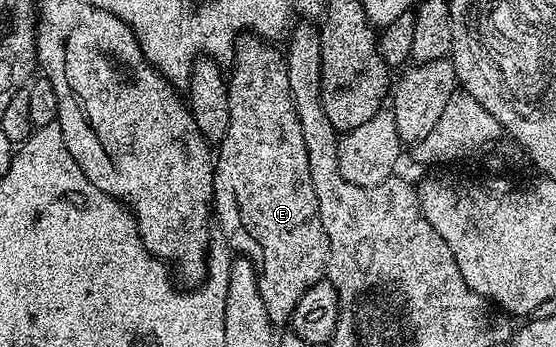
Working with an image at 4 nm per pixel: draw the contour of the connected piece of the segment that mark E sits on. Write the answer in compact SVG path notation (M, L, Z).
M244 32L235 39L235 57L233 65L229 70L229 81L227 84L227 95L229 96L229 132L222 142L217 146L217 157L214 159L215 175L213 176L213 188L215 189L215 200L213 203L213 214L217 219L217 230L225 239L228 246L235 252L247 252L251 242L259 249L257 257L257 288L261 292L261 300L265 300L265 312L269 312L272 323L290 323L291 313L297 308L297 304L313 284L324 281L327 273L327 258L329 256L329 240L325 236L325 228L321 224L321 216L317 208L317 192L313 192L313 180L309 176L309 156L305 148L305 139L301 137L301 120L297 116L297 108L291 99L289 88L289 72L287 71L287 59L282 53L274 50L270 41L264 40L254 32Z

